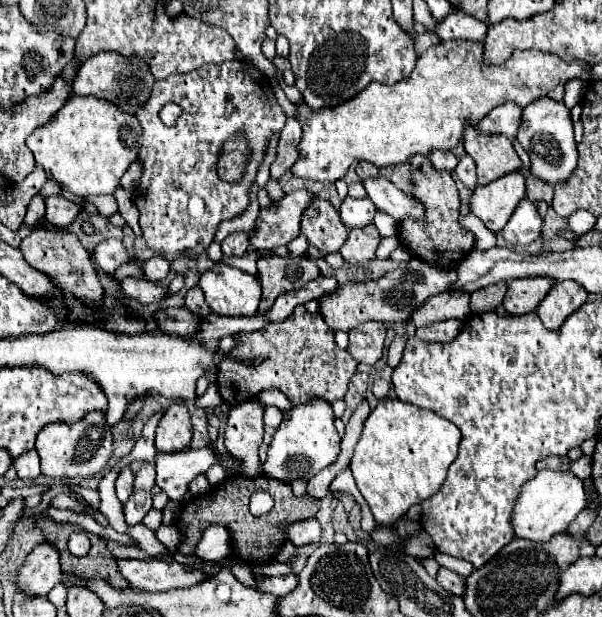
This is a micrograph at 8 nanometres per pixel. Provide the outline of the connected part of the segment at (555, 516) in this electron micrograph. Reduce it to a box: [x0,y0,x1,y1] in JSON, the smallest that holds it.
[512,469,586,543]

